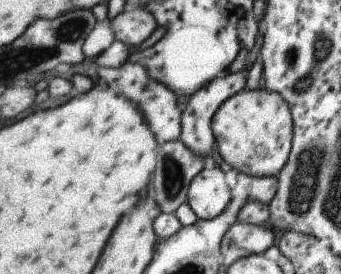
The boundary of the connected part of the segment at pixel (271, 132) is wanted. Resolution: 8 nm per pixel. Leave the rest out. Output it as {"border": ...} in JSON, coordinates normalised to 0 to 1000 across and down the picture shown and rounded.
{"border":[[[718,318],[674,347],[625,416],[616,449],[648,580],[677,613],[713,631],[716,653],[736,642],[806,642],[842,588],[856,511],[856,427],[845,376],[809,332],[777,321],[727,325]]]}

